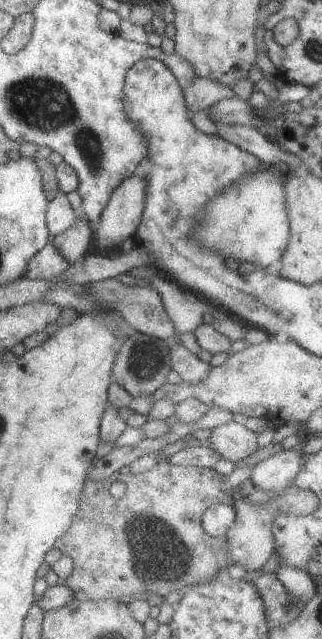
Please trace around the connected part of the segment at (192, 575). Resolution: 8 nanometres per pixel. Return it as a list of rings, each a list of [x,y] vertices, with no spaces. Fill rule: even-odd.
[[[158,462],[149,471],[138,474],[111,475],[102,482],[93,482],[86,477],[71,527],[63,537],[57,539],[55,547],[62,555],[74,561],[73,573],[66,578],[65,586],[74,591],[75,598],[95,601],[111,598],[128,600],[140,594],[153,593],[162,598],[169,593],[179,592],[185,585],[207,583],[216,578],[220,571],[233,565],[227,557],[225,536],[210,536],[202,526],[202,515],[211,506],[227,504],[233,506],[233,492],[223,489],[225,476],[212,468],[184,466],[171,462]],[[121,481],[126,485],[123,497],[113,497],[108,486]]]

